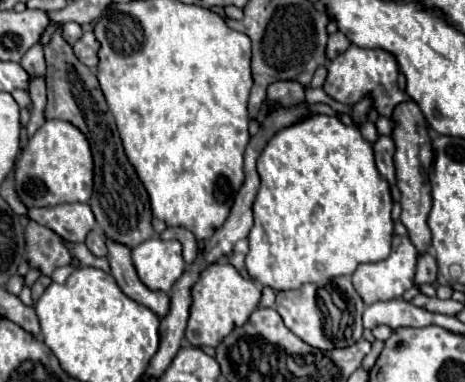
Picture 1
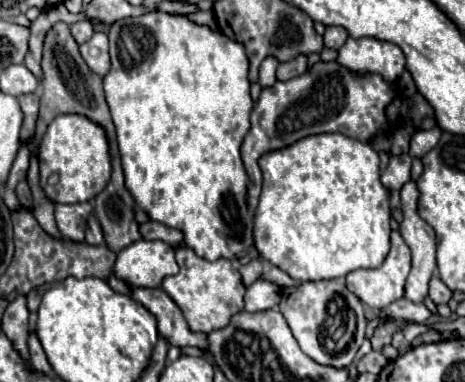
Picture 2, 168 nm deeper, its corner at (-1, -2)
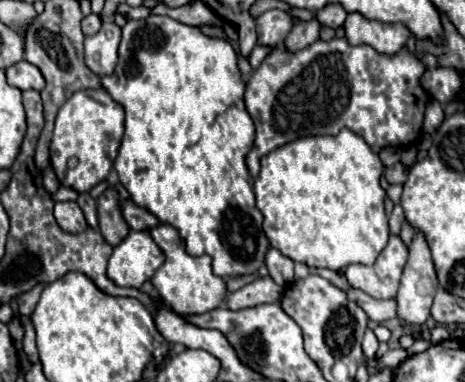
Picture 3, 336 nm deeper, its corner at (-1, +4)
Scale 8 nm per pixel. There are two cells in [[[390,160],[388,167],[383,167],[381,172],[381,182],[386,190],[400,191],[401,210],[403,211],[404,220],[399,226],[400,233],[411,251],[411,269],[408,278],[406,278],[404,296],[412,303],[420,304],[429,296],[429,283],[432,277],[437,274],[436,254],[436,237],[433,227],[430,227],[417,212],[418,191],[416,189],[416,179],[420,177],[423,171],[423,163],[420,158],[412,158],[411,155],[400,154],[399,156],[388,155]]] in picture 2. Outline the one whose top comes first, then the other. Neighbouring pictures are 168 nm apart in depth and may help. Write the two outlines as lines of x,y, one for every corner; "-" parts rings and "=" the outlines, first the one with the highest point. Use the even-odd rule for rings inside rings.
400,154
399,156
388,155
390,160
388,167
383,167
381,172
381,182
386,190
400,191
402,187
411,179
411,168
413,158
411,155
=
414,158
411,168
411,179
402,187
401,195
401,210
403,211
404,220
399,226
400,233
410,248
411,251
411,269
409,271
408,278
406,278
404,296
405,299
409,299
412,303
420,304
429,296
429,283
432,277
437,274
437,261
435,259
436,254
436,237
433,227
430,227
417,212
418,206
418,191
416,189
416,179
420,177
423,171
423,163
420,158

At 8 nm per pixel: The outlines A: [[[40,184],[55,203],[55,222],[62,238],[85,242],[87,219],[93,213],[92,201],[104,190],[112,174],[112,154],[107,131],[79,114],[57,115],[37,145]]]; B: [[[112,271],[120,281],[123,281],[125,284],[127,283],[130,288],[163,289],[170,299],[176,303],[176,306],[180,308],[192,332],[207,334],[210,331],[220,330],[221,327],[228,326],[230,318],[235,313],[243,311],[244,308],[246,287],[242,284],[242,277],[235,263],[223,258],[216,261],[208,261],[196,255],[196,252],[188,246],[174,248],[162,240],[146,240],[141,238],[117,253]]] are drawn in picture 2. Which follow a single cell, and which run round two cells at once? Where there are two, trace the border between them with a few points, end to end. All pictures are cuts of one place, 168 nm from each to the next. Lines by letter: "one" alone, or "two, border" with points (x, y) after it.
A: two, border (91, 202), (58, 202), (56, 204)
B: two, border (174, 248), (173, 252), (178, 270), (174, 274), (166, 276), (159, 285), (160, 287)

